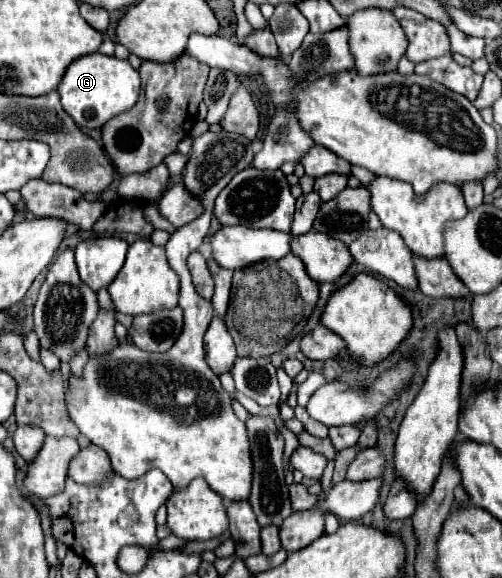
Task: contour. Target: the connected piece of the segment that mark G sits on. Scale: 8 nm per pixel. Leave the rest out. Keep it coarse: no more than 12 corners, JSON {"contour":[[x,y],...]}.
{"contour":[[112,55],[74,59],[58,87],[80,127],[134,107],[138,71]]}

